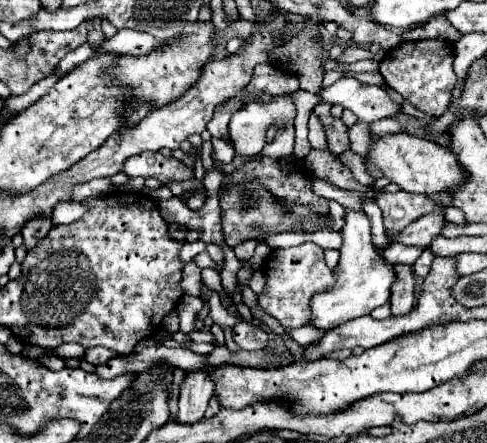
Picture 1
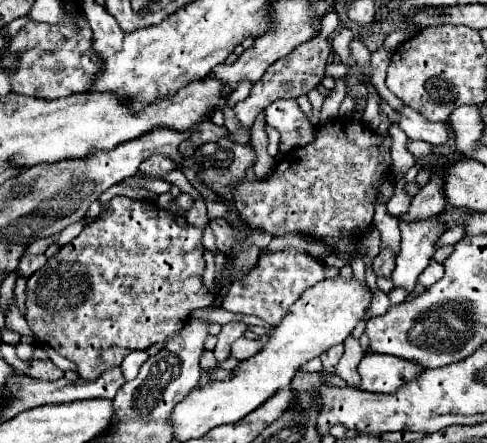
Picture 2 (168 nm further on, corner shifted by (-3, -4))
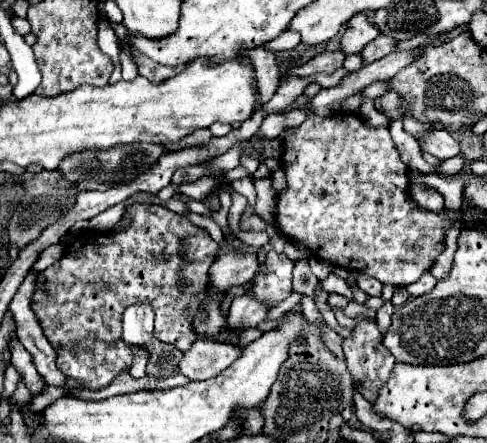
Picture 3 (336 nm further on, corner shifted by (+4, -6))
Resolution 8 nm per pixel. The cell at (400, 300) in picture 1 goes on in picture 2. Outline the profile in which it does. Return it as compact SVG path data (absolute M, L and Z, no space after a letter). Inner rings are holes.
M439 216L427 220L399 220L399 228L401 254L397 256L391 280L395 288L407 288L407 292L413 292L417 276L427 268L435 254L435 242L447 228L439 224Z

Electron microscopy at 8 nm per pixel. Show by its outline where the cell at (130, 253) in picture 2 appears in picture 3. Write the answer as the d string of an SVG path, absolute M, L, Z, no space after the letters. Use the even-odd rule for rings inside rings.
M132 204L124 212L122 222L126 222L126 226L114 232L92 230L76 236L76 242L68 246L66 254L56 264L38 274L32 296L32 310L44 330L44 336L58 354L56 366L60 366L60 372L82 382L82 386L88 390L106 388L120 374L120 370L126 370L132 364L128 344L122 340L122 312L130 304L152 304L156 312L154 336L168 344L182 340L182 352L190 348L190 344L198 338L198 334L192 330L192 316L204 298L208 266L212 264L212 258L218 250L218 244L204 228L194 226L186 216L180 216L158 204Z

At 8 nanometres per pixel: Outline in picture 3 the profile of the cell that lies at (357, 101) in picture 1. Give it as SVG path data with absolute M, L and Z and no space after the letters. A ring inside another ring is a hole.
M434 126L422 138L418 138L418 144L420 144L420 148L424 152L430 152L440 160L452 158L452 156L456 156L460 152L460 146L452 138L450 132L444 130L444 128L434 128Z

